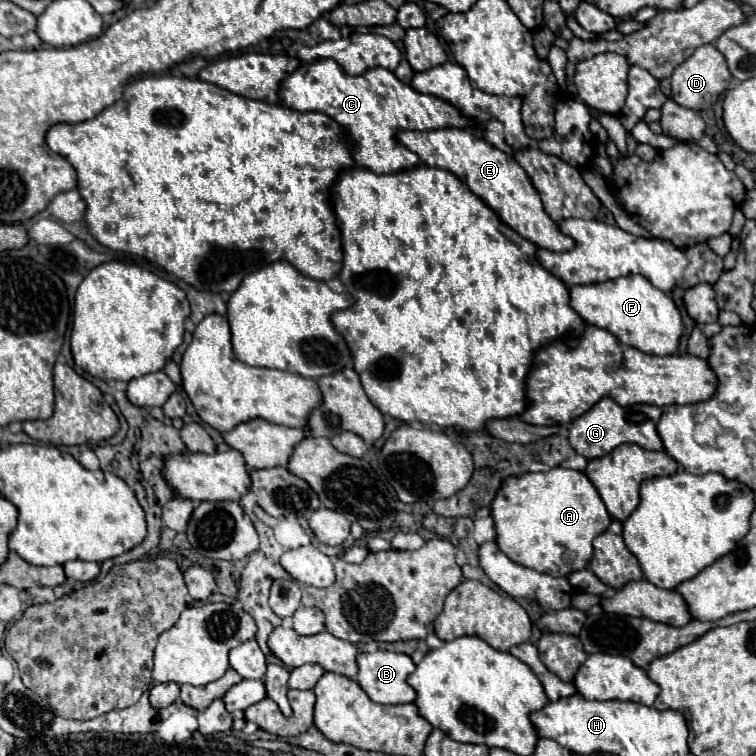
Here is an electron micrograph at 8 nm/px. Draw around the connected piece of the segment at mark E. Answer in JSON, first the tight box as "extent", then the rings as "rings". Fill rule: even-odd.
{"extent":[398,129,576,251],"rings":[[[468,129],[400,131],[398,139],[402,145],[414,151],[424,165],[446,169],[460,177],[460,181],[464,181],[472,193],[476,193],[506,225],[516,229],[524,239],[550,251],[572,251],[576,247],[576,241],[564,235],[546,213],[540,193],[534,189],[528,173],[514,157],[492,147],[486,139],[474,135]]]}

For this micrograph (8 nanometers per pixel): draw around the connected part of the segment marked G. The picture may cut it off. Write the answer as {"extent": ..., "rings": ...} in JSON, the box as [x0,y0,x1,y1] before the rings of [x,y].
{"extent":[568,397,664,459],"rings":[[[604,397],[588,413],[584,413],[582,417],[572,421],[568,439],[570,439],[570,445],[576,449],[576,453],[586,459],[604,457],[610,451],[614,451],[618,445],[624,445],[624,443],[636,443],[642,449],[650,449],[650,451],[664,451],[662,439],[656,431],[660,415],[662,415],[662,409],[656,405],[620,407],[610,397]]]}

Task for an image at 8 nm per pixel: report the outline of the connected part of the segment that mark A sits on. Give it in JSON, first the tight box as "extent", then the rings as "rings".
{"extent":[492,467,612,577],"rings":[[[566,467],[508,477],[492,501],[492,517],[500,551],[514,563],[552,577],[568,577],[574,571],[586,569],[594,555],[592,541],[612,523],[592,481],[582,471]]]}

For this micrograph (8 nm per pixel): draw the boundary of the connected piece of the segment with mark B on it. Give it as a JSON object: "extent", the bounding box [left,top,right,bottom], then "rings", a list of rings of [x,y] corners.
{"extent":[358,651,416,703],"rings":[[[374,651],[358,655],[358,683],[376,703],[414,703],[416,691],[408,685],[408,675],[416,669],[404,653]]]}

